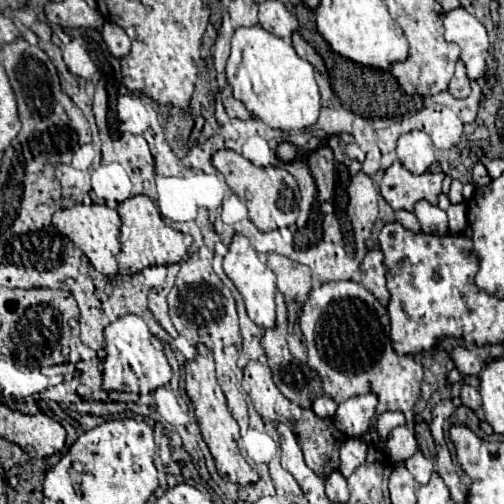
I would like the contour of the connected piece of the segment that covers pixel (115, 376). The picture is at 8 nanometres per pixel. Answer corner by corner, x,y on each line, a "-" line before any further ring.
137,315
121,317
113,325
105,327
107,357
103,361
103,389
151,393
171,381
171,365
167,363
163,351
153,347
151,337
147,323

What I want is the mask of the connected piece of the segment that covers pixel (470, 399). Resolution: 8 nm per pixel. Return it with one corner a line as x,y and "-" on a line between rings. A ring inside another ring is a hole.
467,383
461,385
461,401
463,401
465,407
473,409
475,413
481,411
481,395
477,393
477,389
473,389
473,387
467,385

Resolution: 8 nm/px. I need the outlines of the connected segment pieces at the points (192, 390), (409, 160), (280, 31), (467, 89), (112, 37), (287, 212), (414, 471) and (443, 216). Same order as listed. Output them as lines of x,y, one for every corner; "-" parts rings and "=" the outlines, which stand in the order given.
199,343
197,345
197,355
195,359
185,363
185,371
187,371
187,395
195,407
195,417
197,417
197,425
201,429
203,441
207,443
215,465
217,465
217,473
221,475
221,479
225,481
237,481
239,485
249,485
259,481
257,471
241,457
239,447
237,447
237,439
239,439
239,425
237,421
231,417
227,403
225,403
225,395
221,391
221,387
217,385
215,379
215,367
213,367
213,355
209,353
209,349
=
411,131
399,137
397,157
411,173
425,173
437,159
437,153
427,133
=
263,1
259,5
259,25
281,39
289,39
299,29
297,17
281,1
=
457,61
457,67
455,67
455,75
449,83
449,93
457,99
463,99
471,93
471,85
469,85
469,79
465,75
465,65
461,61
=
105,23
101,35
103,35
103,39
105,39
105,43
107,43
113,57
121,59
131,51
131,41
129,41
127,33
121,27
117,27
113,23
=
219,149
211,161
225,175
225,181
231,187
231,191
237,193
239,199
247,205
249,219
257,225
257,229
273,231
295,223
299,215
299,207
297,207
299,187
289,171
281,167
255,167
249,159
245,159
241,153
231,149
=
415,451
413,457
405,461
405,465
417,483
429,483
429,477
433,473
433,461
427,459
421,451
=
417,201
415,203
415,215
421,223
421,229
425,233
437,233
437,235
445,235
449,233
447,229
447,213
443,209
439,209
437,205
431,205
427,201

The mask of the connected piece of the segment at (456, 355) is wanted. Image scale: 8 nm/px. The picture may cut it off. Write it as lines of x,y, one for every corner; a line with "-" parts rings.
455,347
451,353
457,369
461,375
473,375
477,377
481,373
481,361
477,355
473,355
471,351
467,351
465,347

